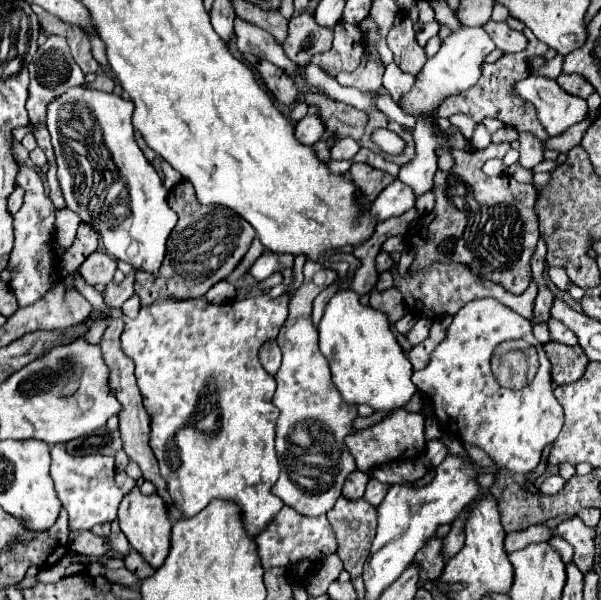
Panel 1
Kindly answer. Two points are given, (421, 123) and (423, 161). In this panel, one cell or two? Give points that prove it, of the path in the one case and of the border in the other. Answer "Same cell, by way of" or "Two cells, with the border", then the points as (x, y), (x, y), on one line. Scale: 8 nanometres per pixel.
Same cell, by way of (425, 143)

